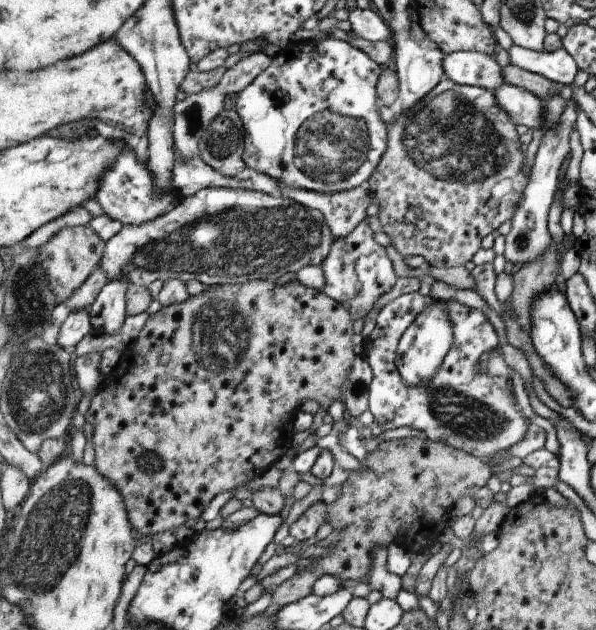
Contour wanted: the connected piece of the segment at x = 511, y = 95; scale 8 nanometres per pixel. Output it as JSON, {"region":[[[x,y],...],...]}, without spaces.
{"region":[[[509,83],[494,92],[499,106],[508,112],[516,124],[526,125],[532,130],[543,128],[545,104],[536,94]]]}

